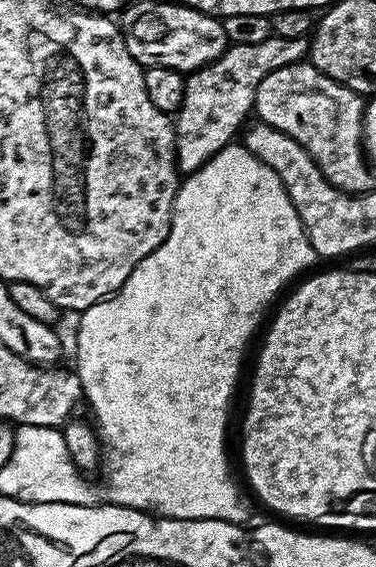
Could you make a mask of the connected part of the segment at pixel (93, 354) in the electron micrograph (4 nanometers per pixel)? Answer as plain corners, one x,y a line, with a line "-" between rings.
241,143
225,144
217,154
208,158
179,183
168,238
164,238
160,247
152,250
152,254
148,254
148,258
144,258
144,262
140,262
136,270
128,274
128,282
124,282
122,289
113,296
96,302
87,312
77,317
78,337
74,340
74,356
78,359
76,371
82,383
85,403
90,403
90,408
94,411
93,423
105,452
106,489
101,497
105,503
122,504
125,508
137,508
139,512
149,512
171,520
223,520
241,525
247,523
250,508
242,501
242,492
230,473
230,460
226,457
226,419
230,416
230,399
234,396
234,387
242,372
242,355
245,354
266,307
283,295
282,287
289,280
297,281
303,274
309,273
309,268
314,263
316,257
312,242
308,242
308,234
300,222
300,214
296,214
296,206
292,206
292,198
288,198
284,182
276,178
276,170
272,170
272,166
264,166
264,162
257,160

